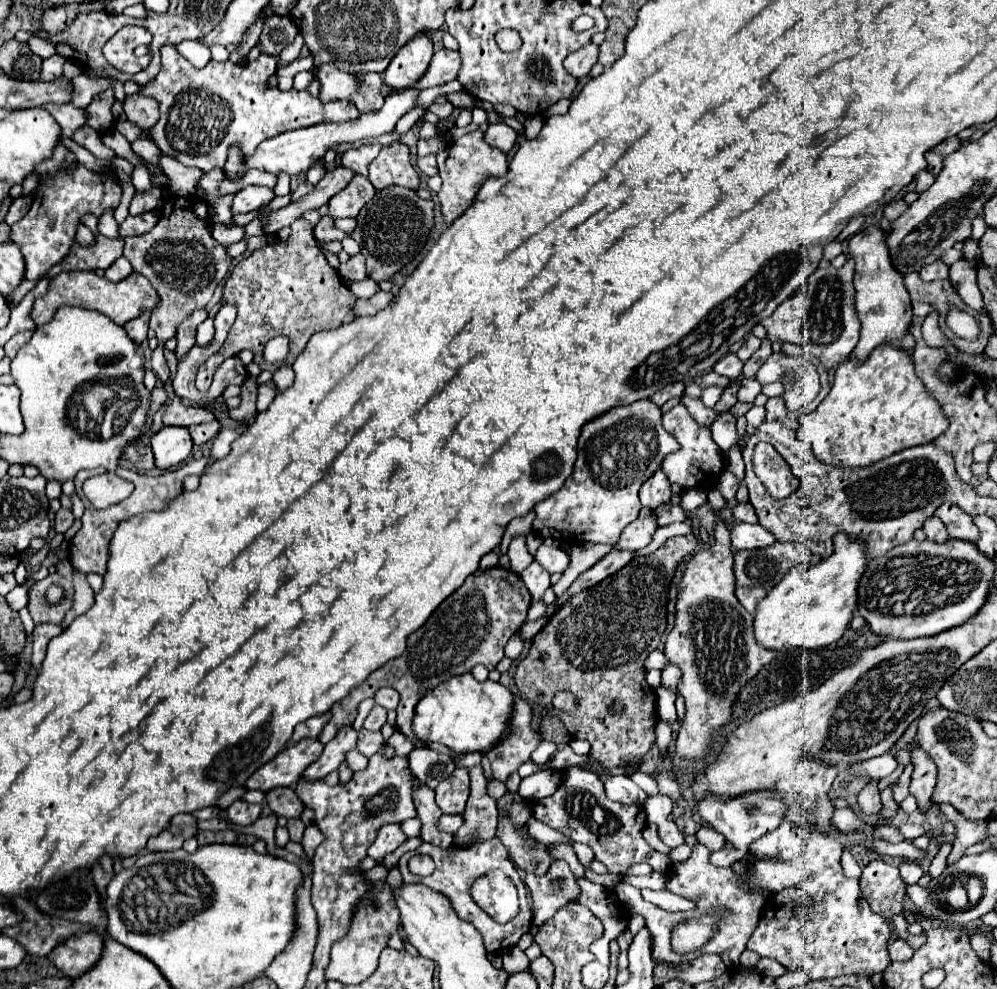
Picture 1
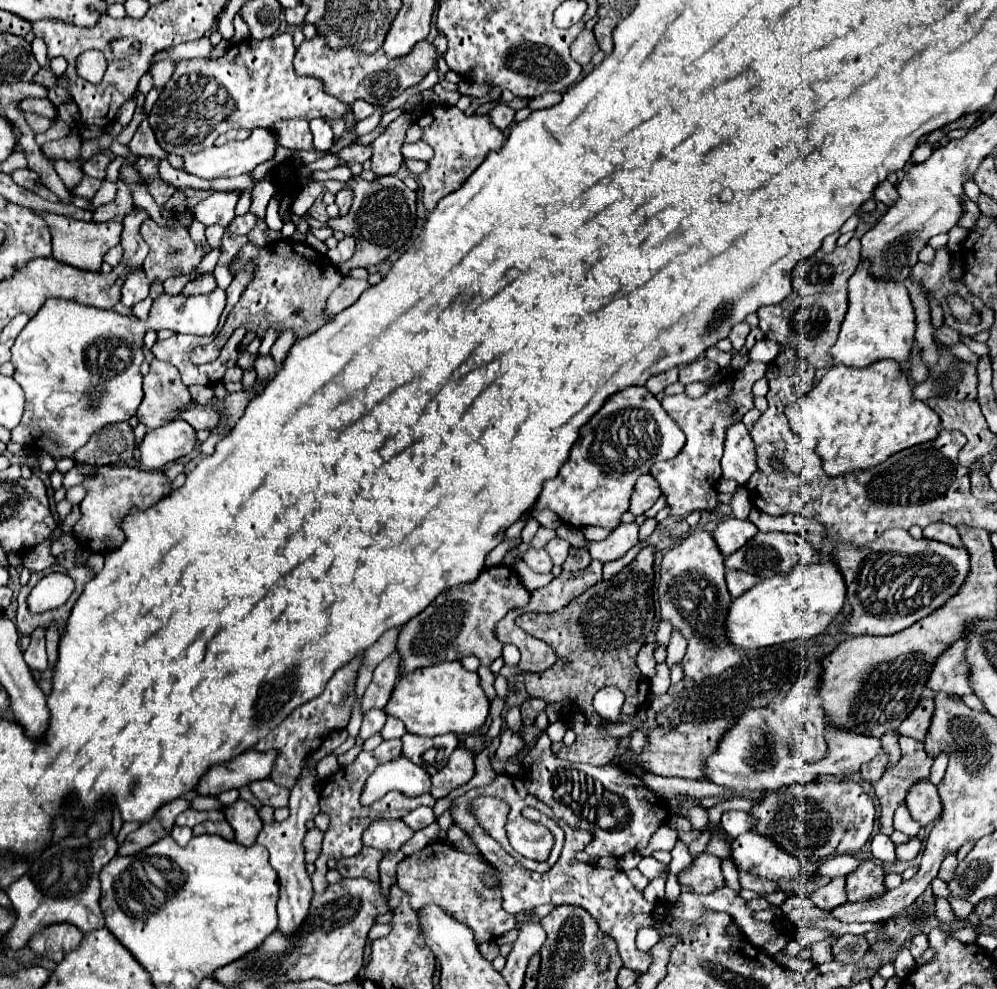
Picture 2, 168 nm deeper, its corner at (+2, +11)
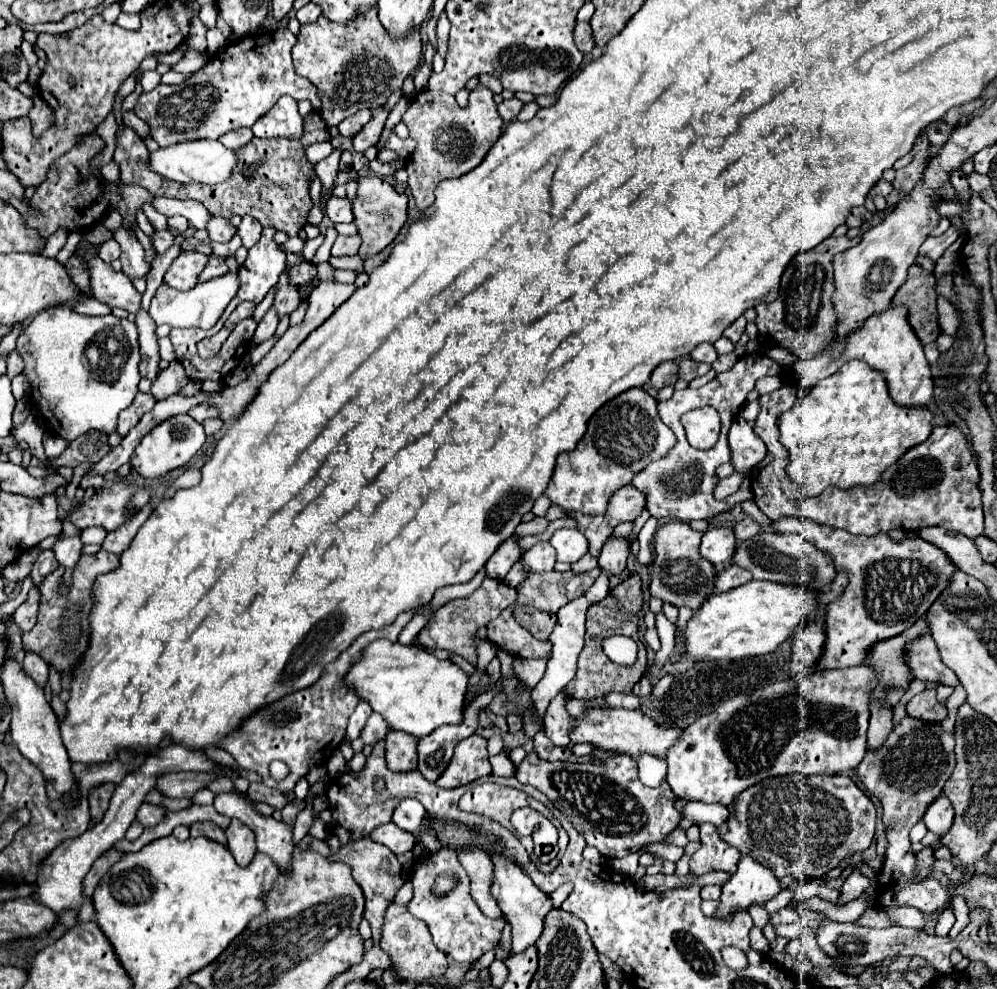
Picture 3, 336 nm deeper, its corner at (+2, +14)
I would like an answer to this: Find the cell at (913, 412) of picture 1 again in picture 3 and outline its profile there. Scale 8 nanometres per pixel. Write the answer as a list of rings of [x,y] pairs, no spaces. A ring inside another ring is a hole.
[[[854,359],[848,361],[838,373],[820,381],[802,399],[794,403],[792,409],[778,417],[780,443],[790,453],[788,473],[804,489],[806,497],[820,495],[826,487],[834,485],[840,489],[850,489],[856,485],[872,485],[880,479],[880,473],[896,463],[910,447],[926,441],[932,433],[932,411],[926,407],[904,407],[892,401],[884,373],[864,365]]]

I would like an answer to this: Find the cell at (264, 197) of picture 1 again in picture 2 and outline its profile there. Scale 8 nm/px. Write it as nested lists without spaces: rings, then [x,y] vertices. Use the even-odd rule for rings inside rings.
[[[214,192],[210,198],[198,202],[190,212],[194,220],[204,226],[228,226],[234,220],[234,208],[238,204],[238,198],[238,192]]]

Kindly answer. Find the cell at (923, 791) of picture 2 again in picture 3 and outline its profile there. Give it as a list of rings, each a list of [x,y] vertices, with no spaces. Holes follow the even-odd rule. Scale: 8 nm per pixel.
[[[946,795],[936,797],[936,799],[928,805],[922,821],[926,823],[928,831],[932,831],[932,833],[936,833],[936,835],[944,835],[944,833],[950,829],[952,821],[954,821],[954,809],[952,809],[948,797],[946,797]]]

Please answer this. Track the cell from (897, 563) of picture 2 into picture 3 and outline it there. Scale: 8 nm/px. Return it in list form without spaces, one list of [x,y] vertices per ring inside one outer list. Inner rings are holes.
[[[780,517],[772,521],[772,529],[778,533],[800,533],[834,559],[836,571],[848,575],[850,583],[846,591],[826,609],[828,635],[820,669],[860,665],[872,643],[896,637],[912,627],[914,621],[940,597],[956,573],[956,565],[948,561],[948,555],[920,537],[894,541],[888,533],[872,537],[852,535],[844,529],[798,517]]]

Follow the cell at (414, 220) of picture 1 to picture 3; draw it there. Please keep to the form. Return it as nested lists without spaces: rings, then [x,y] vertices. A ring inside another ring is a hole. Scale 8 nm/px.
[[[368,175],[368,177],[358,177],[358,193],[356,199],[352,201],[352,211],[354,211],[354,225],[358,227],[358,235],[362,237],[360,245],[360,259],[372,257],[380,253],[386,245],[390,245],[400,229],[404,227],[408,219],[408,197],[406,193],[398,193],[392,183],[388,183],[382,177]]]

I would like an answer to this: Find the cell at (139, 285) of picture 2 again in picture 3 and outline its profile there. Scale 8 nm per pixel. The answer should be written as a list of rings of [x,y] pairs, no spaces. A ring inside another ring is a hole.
[[[120,227],[120,231],[114,233],[114,239],[120,243],[122,247],[122,273],[128,275],[130,279],[140,279],[148,273],[148,263],[144,259],[144,249],[140,245],[140,241],[136,239],[134,233],[128,233],[124,227]]]

